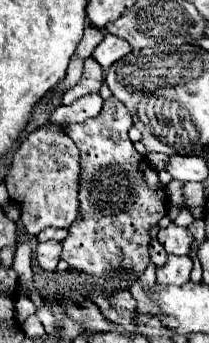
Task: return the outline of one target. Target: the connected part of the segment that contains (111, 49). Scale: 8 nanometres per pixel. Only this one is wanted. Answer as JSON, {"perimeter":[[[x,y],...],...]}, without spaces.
{"perimeter":[[[105,34],[105,38],[103,38],[101,44],[93,50],[91,56],[107,70],[113,62],[117,62],[119,58],[123,58],[123,56],[129,54],[129,52],[131,52],[131,46],[129,46],[123,38]]]}

